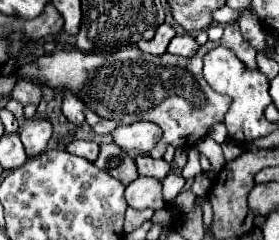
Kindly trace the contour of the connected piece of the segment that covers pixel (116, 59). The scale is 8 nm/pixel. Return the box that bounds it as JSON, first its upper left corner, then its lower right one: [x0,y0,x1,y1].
[18,23,256,159]

